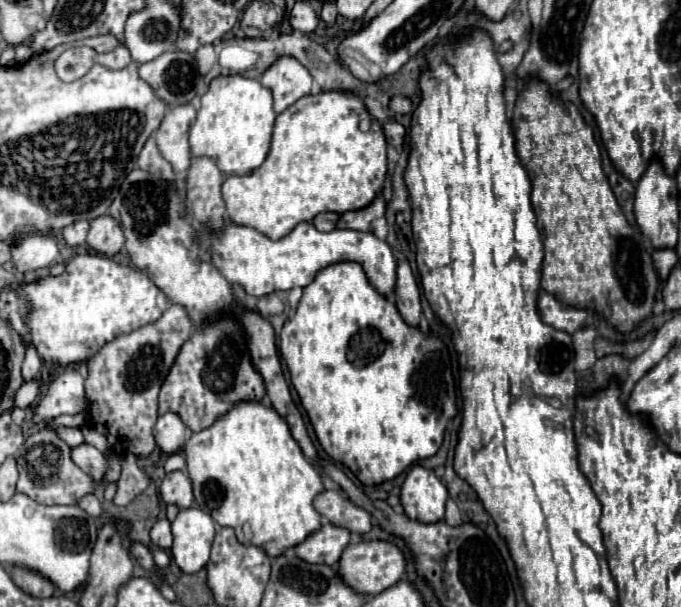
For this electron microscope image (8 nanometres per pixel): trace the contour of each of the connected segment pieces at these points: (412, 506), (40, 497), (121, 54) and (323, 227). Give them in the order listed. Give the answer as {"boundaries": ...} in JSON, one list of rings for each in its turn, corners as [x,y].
{"boundaries":[[[[421,465],[411,467],[401,487],[401,505],[409,519],[421,523],[437,523],[443,519],[449,493],[445,483]]],[[[47,427],[25,439],[23,451],[17,457],[17,467],[19,467],[17,491],[25,493],[27,497],[43,505],[77,505],[83,495],[93,493],[97,487],[97,481],[71,461],[69,445],[57,439],[55,433]]],[[[119,45],[117,49],[113,49],[109,53],[103,53],[99,57],[99,63],[103,63],[109,69],[123,69],[123,67],[127,67],[131,63],[131,53],[127,51],[125,45]]],[[[319,213],[311,223],[315,225],[317,231],[333,231],[339,215],[337,213]]]]}

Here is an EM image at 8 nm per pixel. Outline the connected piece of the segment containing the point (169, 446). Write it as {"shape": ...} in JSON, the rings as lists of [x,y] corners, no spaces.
{"shape":[[[165,413],[155,423],[155,441],[165,453],[175,453],[185,443],[185,423],[175,413]]]}

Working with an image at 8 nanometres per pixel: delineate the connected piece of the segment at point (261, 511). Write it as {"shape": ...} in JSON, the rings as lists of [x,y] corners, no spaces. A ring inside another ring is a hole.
{"shape":[[[239,403],[233,411],[223,415],[219,423],[193,433],[184,447],[187,471],[193,481],[195,503],[207,511],[221,527],[231,527],[243,545],[261,547],[269,557],[279,557],[287,549],[303,543],[321,527],[321,517],[313,509],[313,499],[325,491],[319,471],[305,459],[299,445],[289,433],[285,419],[281,419],[271,405]]]}

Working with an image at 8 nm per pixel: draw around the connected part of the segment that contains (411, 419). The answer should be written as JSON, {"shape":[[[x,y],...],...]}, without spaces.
{"shape":[[[343,261],[343,263],[335,263],[335,265],[325,267],[323,271],[319,271],[319,275],[313,279],[313,283],[303,289],[303,297],[299,301],[299,307],[297,307],[295,315],[285,323],[285,327],[283,327],[281,335],[279,335],[279,352],[281,358],[289,367],[291,383],[295,387],[295,391],[299,393],[301,405],[305,407],[305,411],[309,415],[309,421],[311,421],[311,425],[315,429],[315,435],[317,435],[319,443],[323,445],[325,453],[331,455],[335,461],[347,465],[363,485],[385,483],[385,481],[397,477],[399,473],[403,473],[411,463],[435,455],[439,451],[441,443],[443,443],[445,423],[451,421],[457,415],[455,377],[453,377],[451,355],[449,355],[445,343],[435,339],[435,337],[425,337],[415,327],[407,327],[407,323],[403,323],[397,307],[391,301],[387,301],[383,295],[379,295],[375,291],[375,287],[371,287],[371,283],[369,283],[369,279],[367,279],[367,275],[365,275],[365,271],[363,271],[363,267],[359,263]]]}

